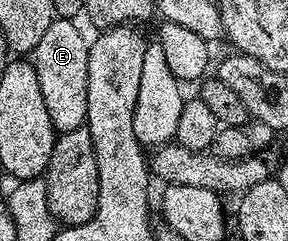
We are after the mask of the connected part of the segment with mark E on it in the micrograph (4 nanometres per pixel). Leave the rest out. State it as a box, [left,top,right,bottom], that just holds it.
[31,18,90,133]

